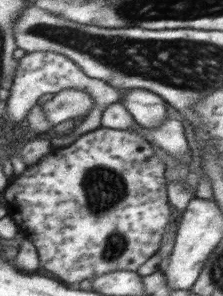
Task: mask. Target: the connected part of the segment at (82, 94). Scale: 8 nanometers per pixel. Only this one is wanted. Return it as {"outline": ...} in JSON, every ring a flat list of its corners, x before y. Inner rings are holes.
{"outline":[[66,88,66,90,60,90,50,102,41,106,42,110,46,112,46,116,50,118,48,122,56,126,56,124,72,120,72,118,86,117,94,106,94,100,89,97,84,90]]}

